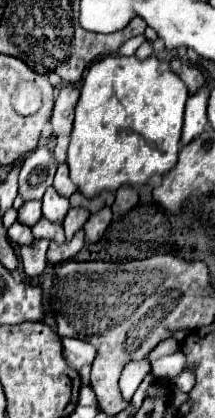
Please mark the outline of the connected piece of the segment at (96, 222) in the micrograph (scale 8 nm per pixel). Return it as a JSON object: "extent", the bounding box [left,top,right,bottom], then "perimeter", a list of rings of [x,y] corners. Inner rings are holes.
{"extent":[84,208,112,242],"perimeter":[[[104,208],[104,210],[96,212],[96,214],[92,214],[92,216],[88,218],[88,222],[84,224],[86,240],[88,240],[88,242],[98,242],[98,240],[102,238],[104,230],[108,228],[110,220],[112,220],[112,212],[110,212],[110,208]]]}

